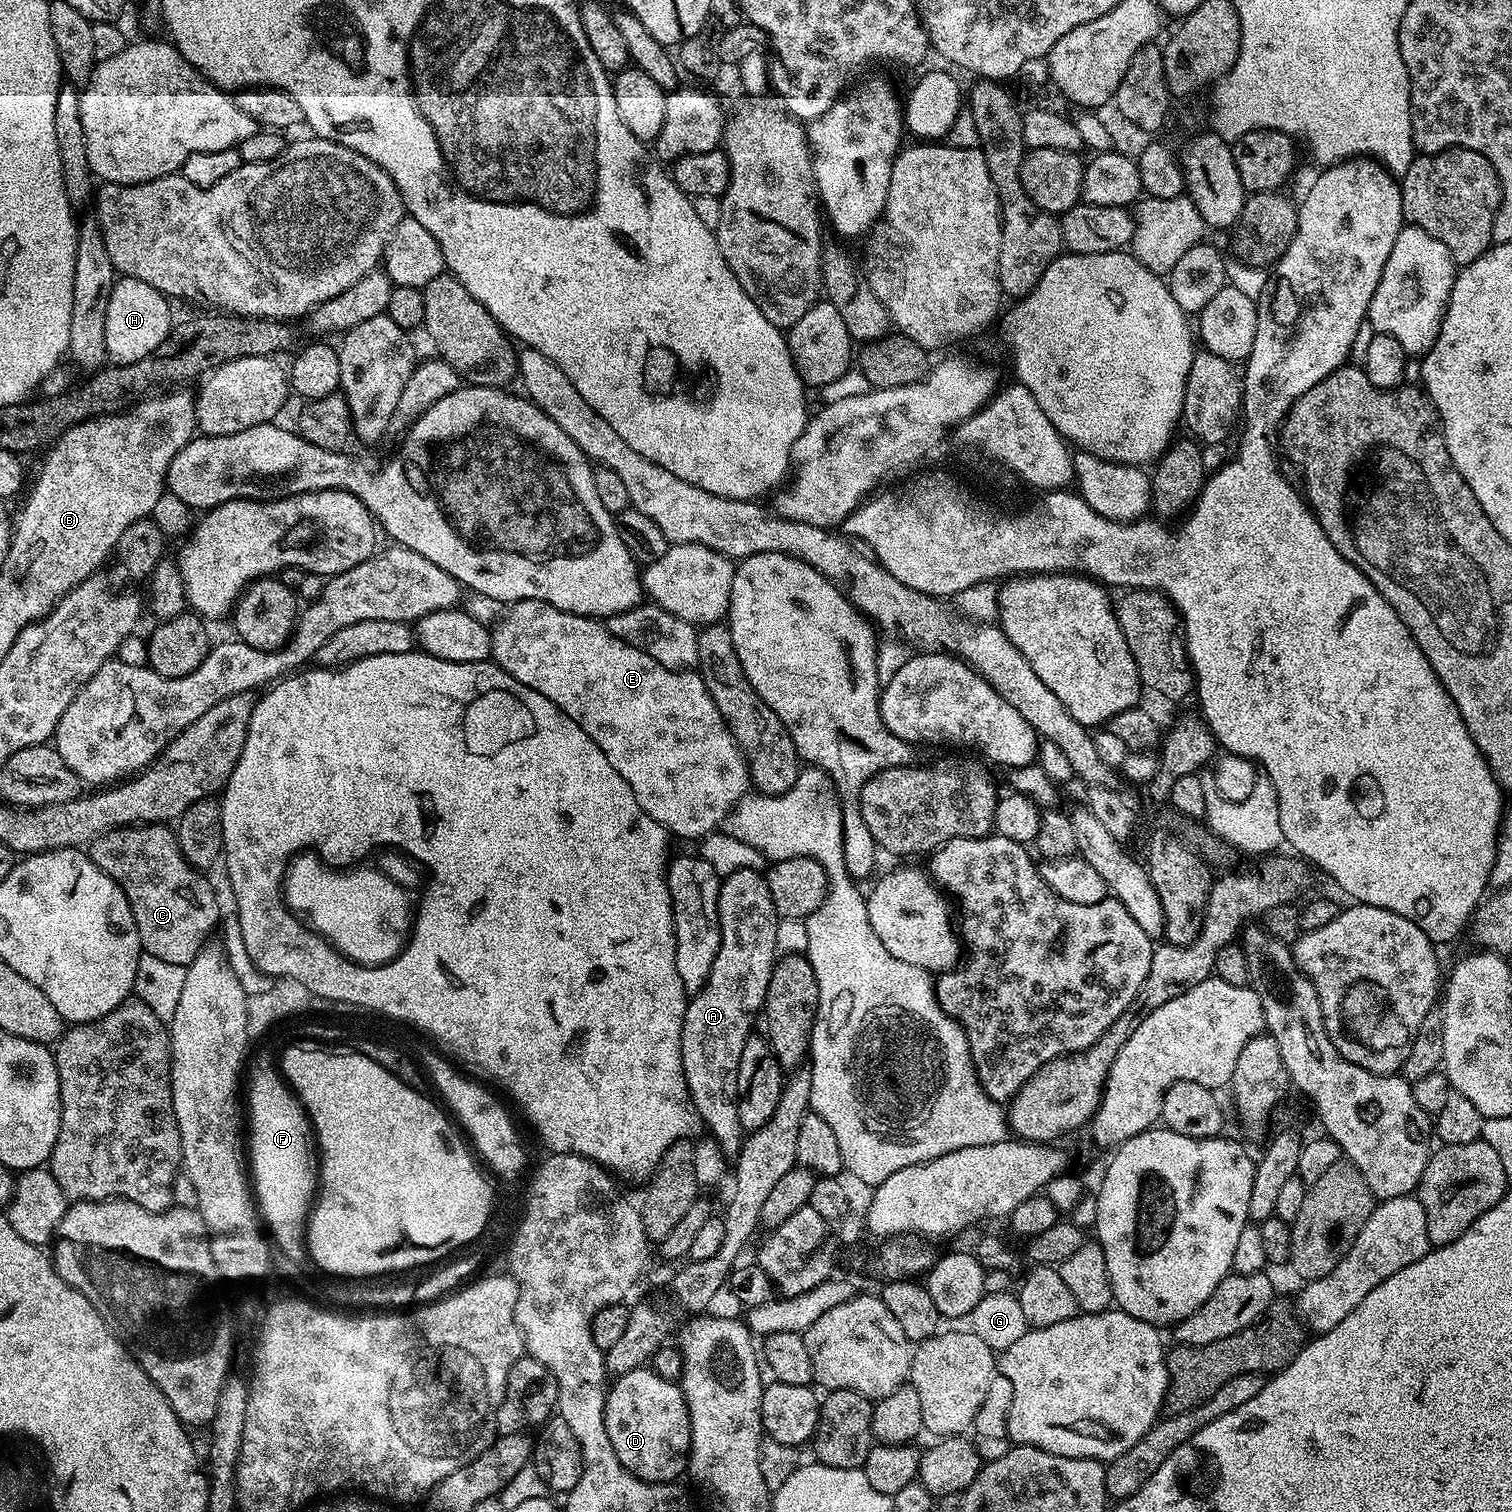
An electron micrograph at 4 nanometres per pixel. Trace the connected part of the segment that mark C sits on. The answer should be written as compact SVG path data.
M166 821L123 824L94 834L86 847L98 866L102 866L106 874L116 879L118 886L122 886L122 894L126 894L126 902L130 902L130 910L134 914L134 926L138 930L141 949L176 966L187 968L196 963L201 955L200 947L203 946L204 939L211 932L221 931L222 911L220 912L220 900L216 897L216 888L208 877L209 869L191 865L184 858L175 827Z

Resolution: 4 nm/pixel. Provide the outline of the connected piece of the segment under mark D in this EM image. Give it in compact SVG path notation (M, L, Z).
M652 1370L626 1374L599 1401L600 1425L610 1446L610 1454L630 1475L643 1480L675 1481L681 1475L688 1445L688 1422L675 1383L664 1380Z

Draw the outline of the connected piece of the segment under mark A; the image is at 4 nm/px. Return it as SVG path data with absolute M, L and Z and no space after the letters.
M739 868L721 879L718 894L718 916L722 941L716 958L710 968L707 982L697 995L688 1001L686 1017L682 1030L682 1062L685 1063L686 1082L693 1093L697 1105L696 1115L702 1118L705 1129L712 1135L728 1162L740 1156L741 1142L746 1132L741 1116L738 1114L736 1072L739 1055L746 1039L747 1031L756 1022L761 1008L763 994L770 978L773 960L776 957L778 924L780 918L775 914L767 889L762 881L761 871Z

